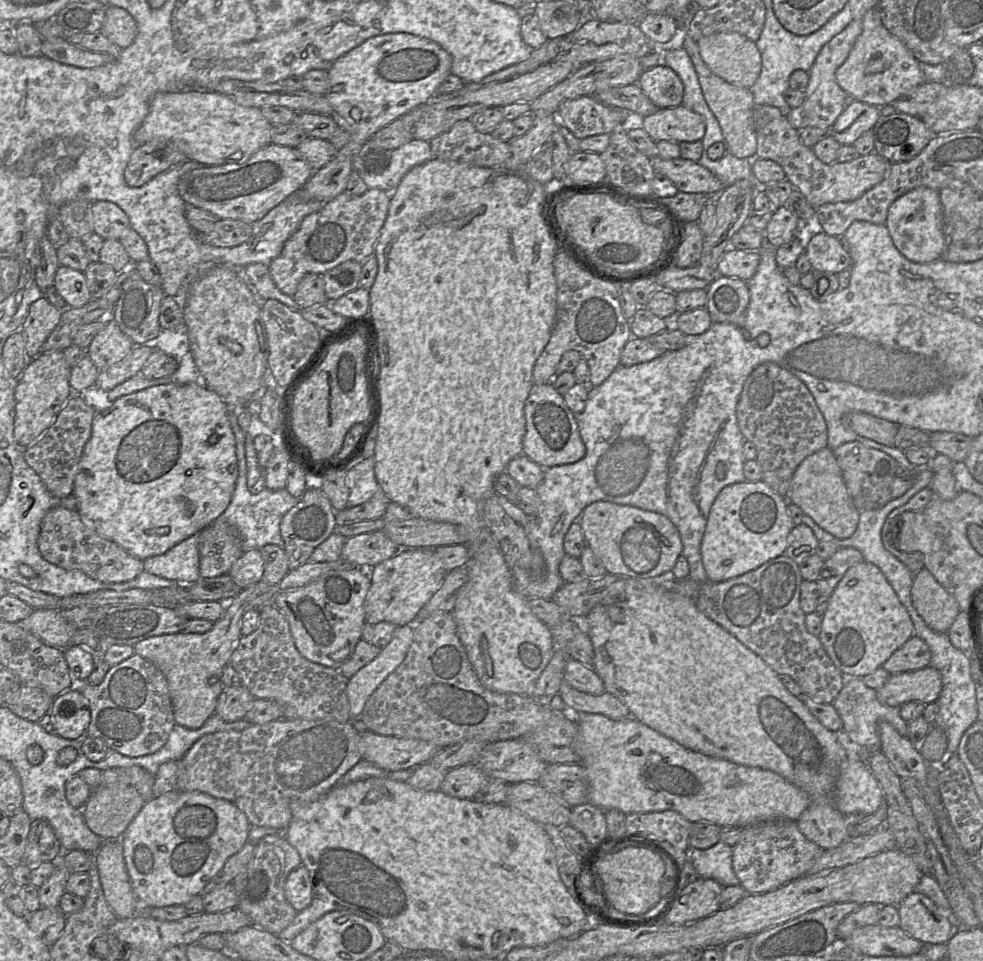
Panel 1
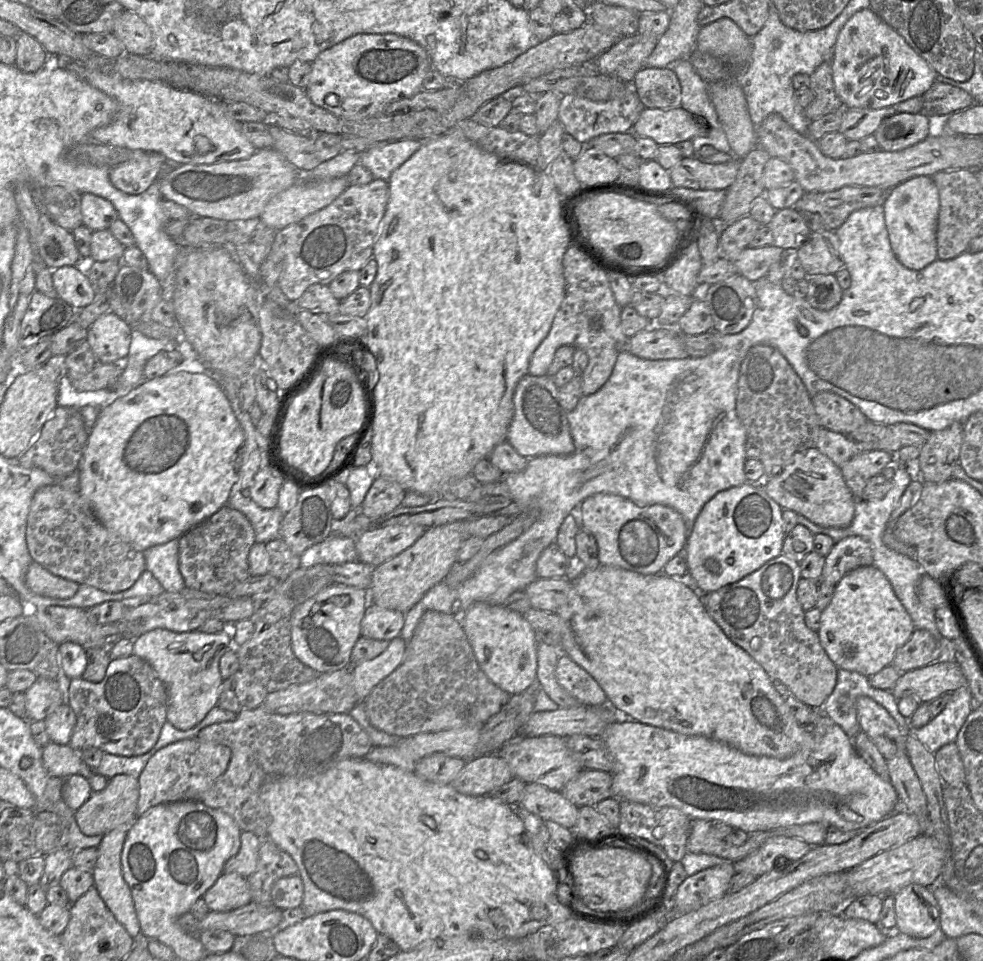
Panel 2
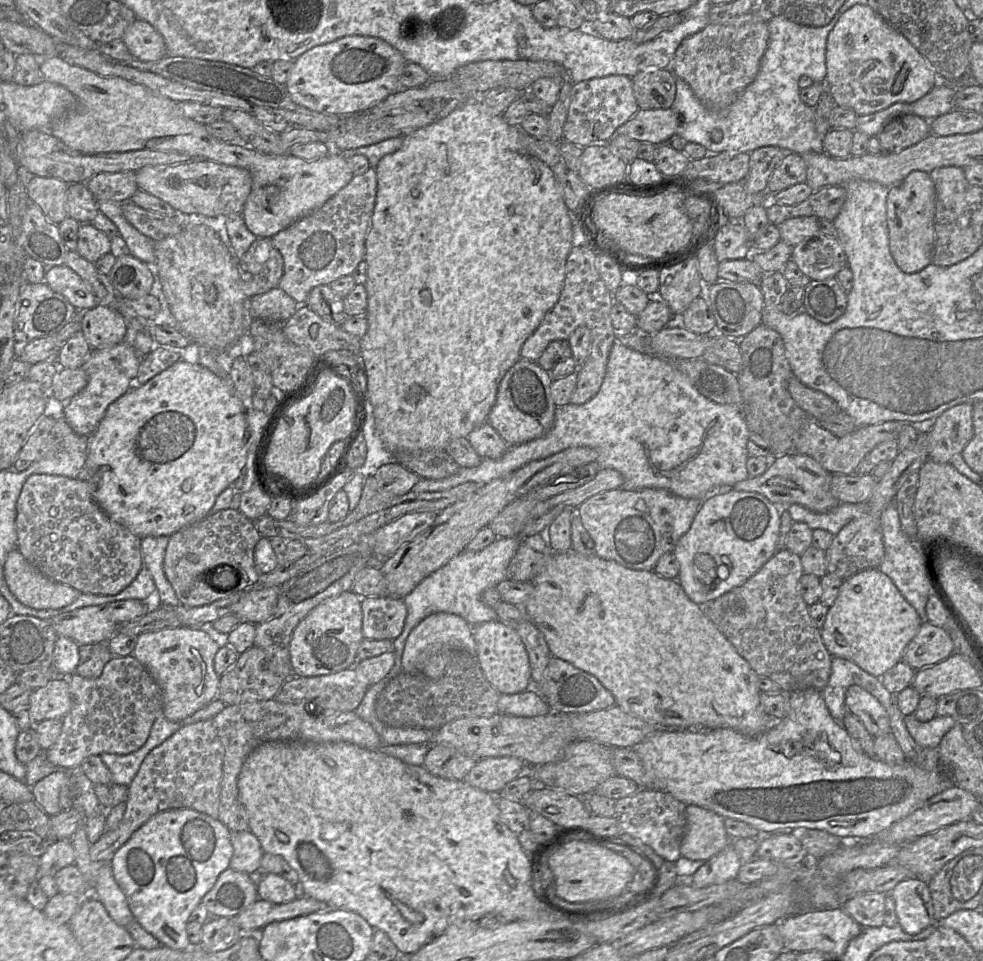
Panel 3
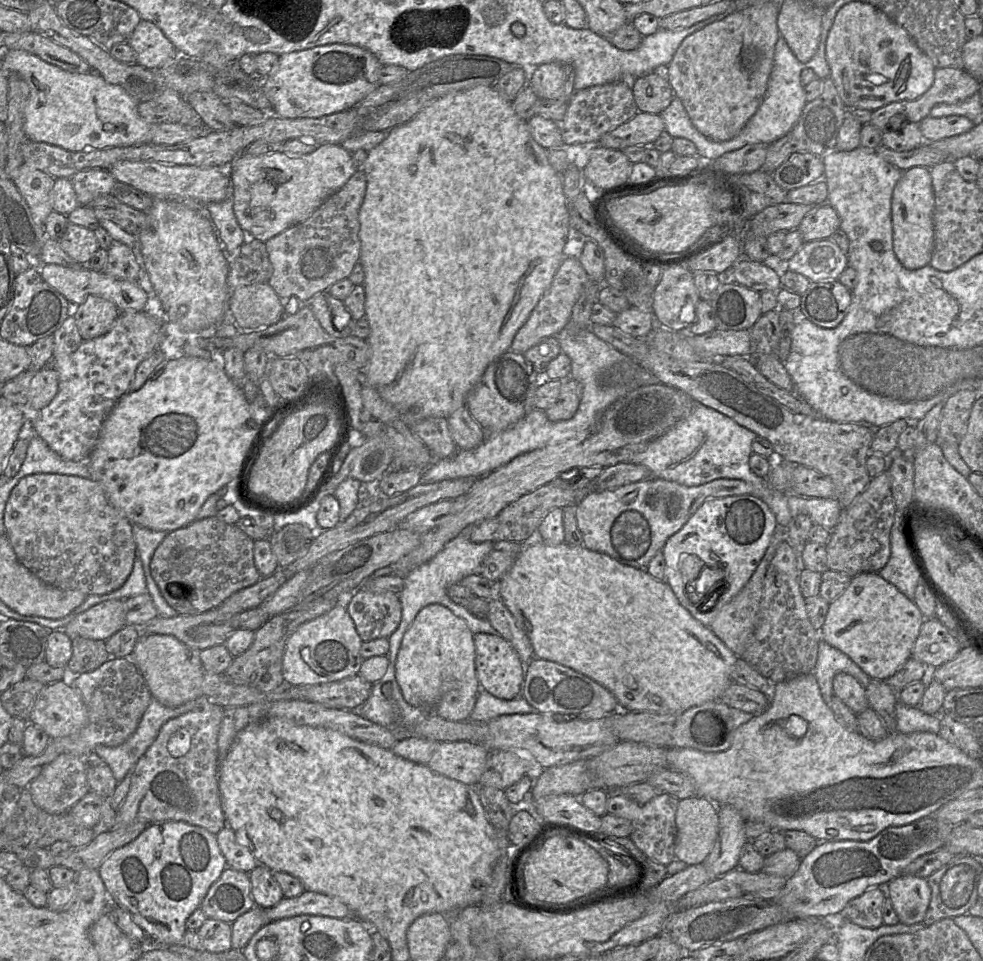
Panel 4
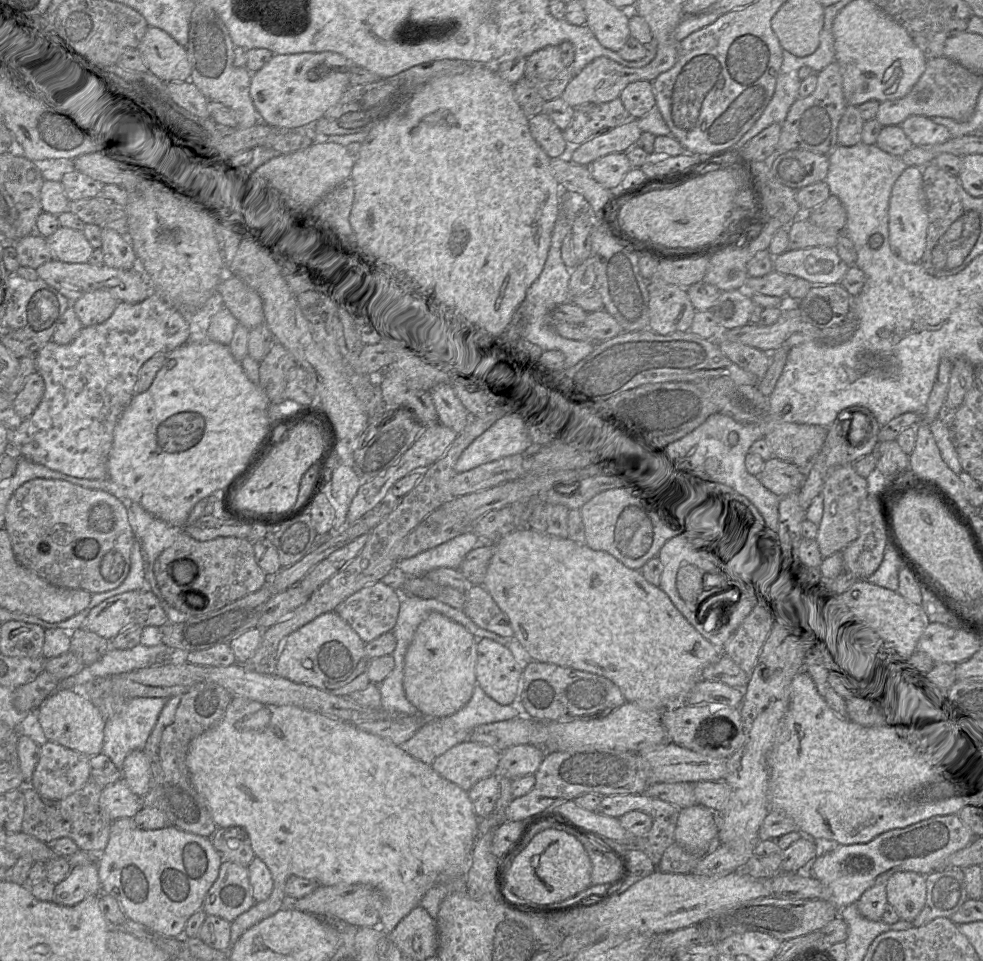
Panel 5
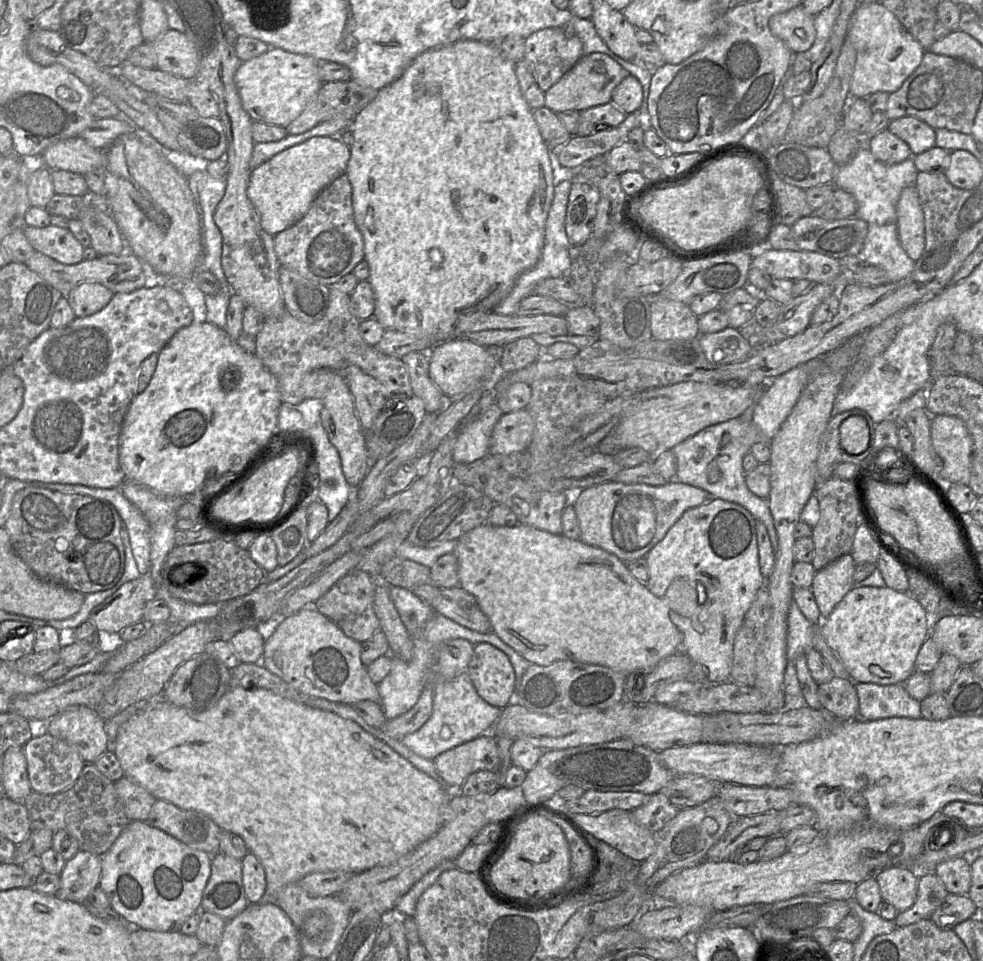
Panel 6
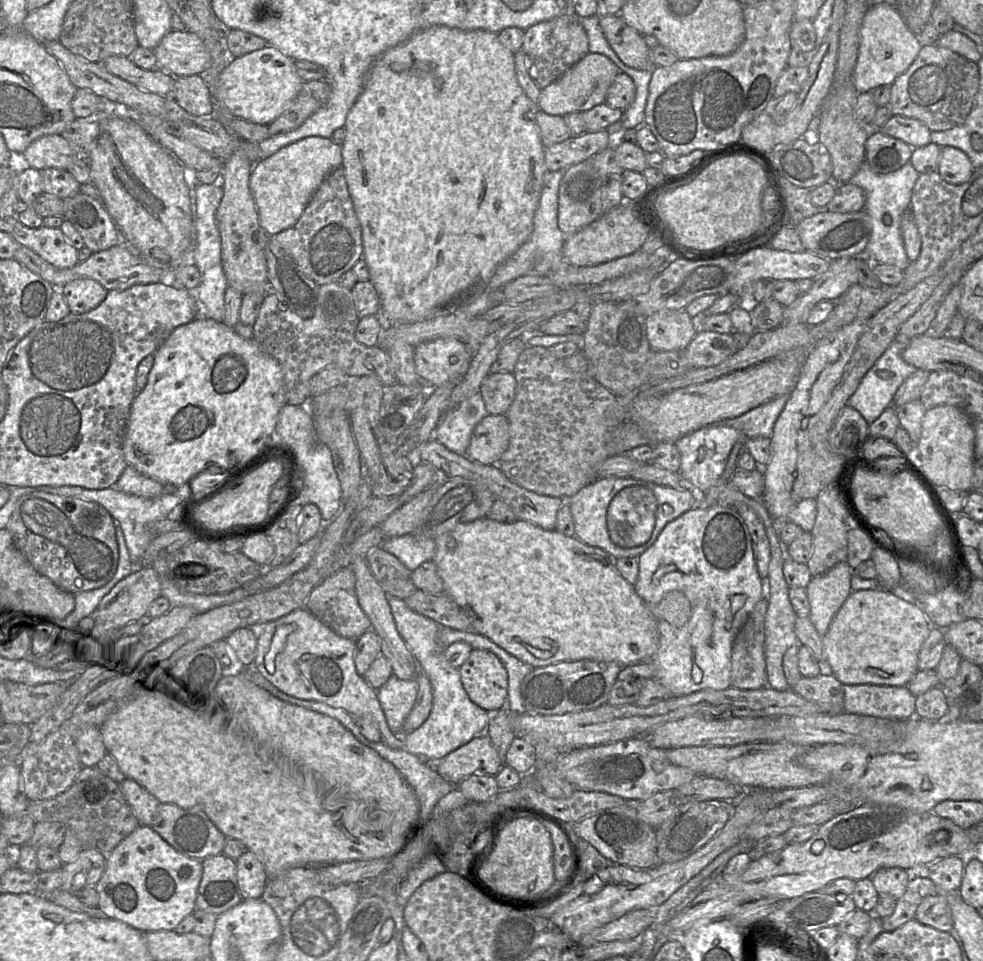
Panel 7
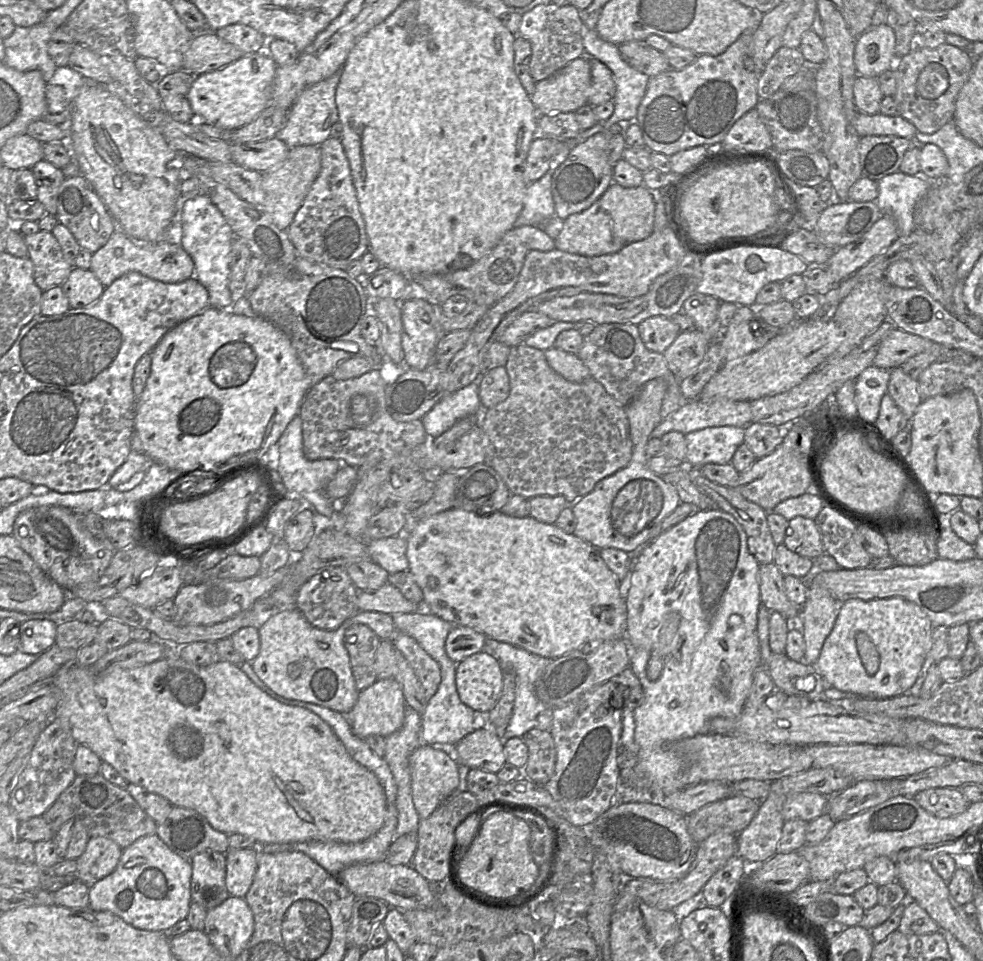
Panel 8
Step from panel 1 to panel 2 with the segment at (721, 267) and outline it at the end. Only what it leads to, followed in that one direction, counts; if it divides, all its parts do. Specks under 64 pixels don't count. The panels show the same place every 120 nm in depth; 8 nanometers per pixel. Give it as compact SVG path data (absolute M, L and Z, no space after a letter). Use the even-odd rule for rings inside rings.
M774 245L745 248L734 261L737 274L756 282L766 276L770 266L779 259L783 249Z

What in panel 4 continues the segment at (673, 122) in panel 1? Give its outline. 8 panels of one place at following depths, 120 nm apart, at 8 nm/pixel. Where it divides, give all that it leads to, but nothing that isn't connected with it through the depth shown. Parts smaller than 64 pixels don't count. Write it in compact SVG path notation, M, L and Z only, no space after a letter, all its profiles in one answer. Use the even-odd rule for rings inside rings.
M639 111L626 123L602 135L597 144L616 150L634 145L652 144L664 128L660 114Z

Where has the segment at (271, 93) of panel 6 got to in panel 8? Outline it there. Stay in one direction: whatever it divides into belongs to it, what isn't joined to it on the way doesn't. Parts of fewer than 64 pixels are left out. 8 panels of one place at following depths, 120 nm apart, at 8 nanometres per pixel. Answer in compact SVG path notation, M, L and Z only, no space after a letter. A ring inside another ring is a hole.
M267 44L265 45L266 53L260 54L260 53L252 53L252 54L244 54L241 58L237 59L236 61L230 63L229 65L217 69L217 70L212 70L200 75L195 75L194 81L191 85L191 88L188 92L188 100L191 105L191 108L194 112L194 115L197 119L200 121L203 121L207 124L214 125L216 127L221 127L229 130L236 130L242 126L245 126L249 123L251 123L270 103L270 87L275 75L275 71L277 68L276 62L273 60L273 58L269 55L268 53L268 47Z

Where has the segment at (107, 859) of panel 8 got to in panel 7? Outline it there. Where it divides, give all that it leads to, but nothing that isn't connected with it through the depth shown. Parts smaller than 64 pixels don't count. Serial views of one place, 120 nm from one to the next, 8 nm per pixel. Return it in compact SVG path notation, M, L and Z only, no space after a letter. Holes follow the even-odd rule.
M82 849L75 861L62 866L62 889L76 893L85 887L94 887L104 873L106 861L106 856L99 850Z

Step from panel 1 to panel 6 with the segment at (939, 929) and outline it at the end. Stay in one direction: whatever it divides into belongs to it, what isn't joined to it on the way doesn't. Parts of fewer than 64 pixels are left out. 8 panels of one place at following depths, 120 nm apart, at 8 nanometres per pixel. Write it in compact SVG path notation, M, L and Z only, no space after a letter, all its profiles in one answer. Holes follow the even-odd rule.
M890 866L875 875L881 892L882 900L888 902L898 913L911 908L917 898L918 873L908 866Z

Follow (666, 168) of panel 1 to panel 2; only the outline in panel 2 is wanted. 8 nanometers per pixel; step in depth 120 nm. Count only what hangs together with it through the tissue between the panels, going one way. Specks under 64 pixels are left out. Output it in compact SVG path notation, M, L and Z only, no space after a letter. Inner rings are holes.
M695 157L683 158L669 172L673 187L694 190L726 190L736 179L740 160L707 164Z

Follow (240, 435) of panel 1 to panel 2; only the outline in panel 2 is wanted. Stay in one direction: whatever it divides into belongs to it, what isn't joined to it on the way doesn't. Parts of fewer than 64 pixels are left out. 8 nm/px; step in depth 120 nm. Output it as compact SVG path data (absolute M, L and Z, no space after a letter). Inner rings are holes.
M240 471L239 476L239 480L231 488L225 506L237 510L247 517L254 529L256 543L267 543L277 538L280 536L280 523L284 514L277 507L264 509L258 506L250 497L244 497Z

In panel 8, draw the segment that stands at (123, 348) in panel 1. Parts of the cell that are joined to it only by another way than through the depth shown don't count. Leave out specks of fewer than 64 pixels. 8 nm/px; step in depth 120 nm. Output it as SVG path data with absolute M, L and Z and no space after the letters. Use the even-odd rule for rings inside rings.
M75 267L61 285L70 308L88 307L102 295L105 287L90 269Z

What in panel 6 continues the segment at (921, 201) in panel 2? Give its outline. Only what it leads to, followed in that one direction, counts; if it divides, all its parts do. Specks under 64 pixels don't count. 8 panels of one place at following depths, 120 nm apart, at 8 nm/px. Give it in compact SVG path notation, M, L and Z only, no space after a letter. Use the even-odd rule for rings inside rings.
M916 185L908 186L902 190L896 213L900 244L907 255L916 262L925 247L924 214Z

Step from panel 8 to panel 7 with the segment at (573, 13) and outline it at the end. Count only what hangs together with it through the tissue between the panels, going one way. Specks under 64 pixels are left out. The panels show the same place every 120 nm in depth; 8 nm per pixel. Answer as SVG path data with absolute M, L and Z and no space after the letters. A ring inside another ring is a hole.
M562 14L525 30L521 49L532 59L532 76L540 89L557 80L589 52L588 36L578 17Z

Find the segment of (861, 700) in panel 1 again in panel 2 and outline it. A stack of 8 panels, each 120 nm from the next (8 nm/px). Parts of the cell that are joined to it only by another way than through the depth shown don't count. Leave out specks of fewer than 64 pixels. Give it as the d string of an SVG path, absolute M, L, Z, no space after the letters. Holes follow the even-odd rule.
M838 669L837 681L832 693L827 697L822 707L819 709L830 721L839 725L843 731L853 739L860 731L860 725L857 719L856 700L859 696L868 696L875 700L878 704L883 706L893 719L897 722L899 728L907 735L912 734L911 725L909 719L900 714L898 709L898 699L893 695L891 690L882 690L873 687L867 676L845 669Z

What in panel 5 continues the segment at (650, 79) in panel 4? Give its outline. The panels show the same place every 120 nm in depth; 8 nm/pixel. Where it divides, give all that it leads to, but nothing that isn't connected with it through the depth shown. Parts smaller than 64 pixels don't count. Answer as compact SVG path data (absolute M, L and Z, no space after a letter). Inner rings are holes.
M646 80L628 84L621 92L619 99L631 118L639 119L656 107L652 82Z

